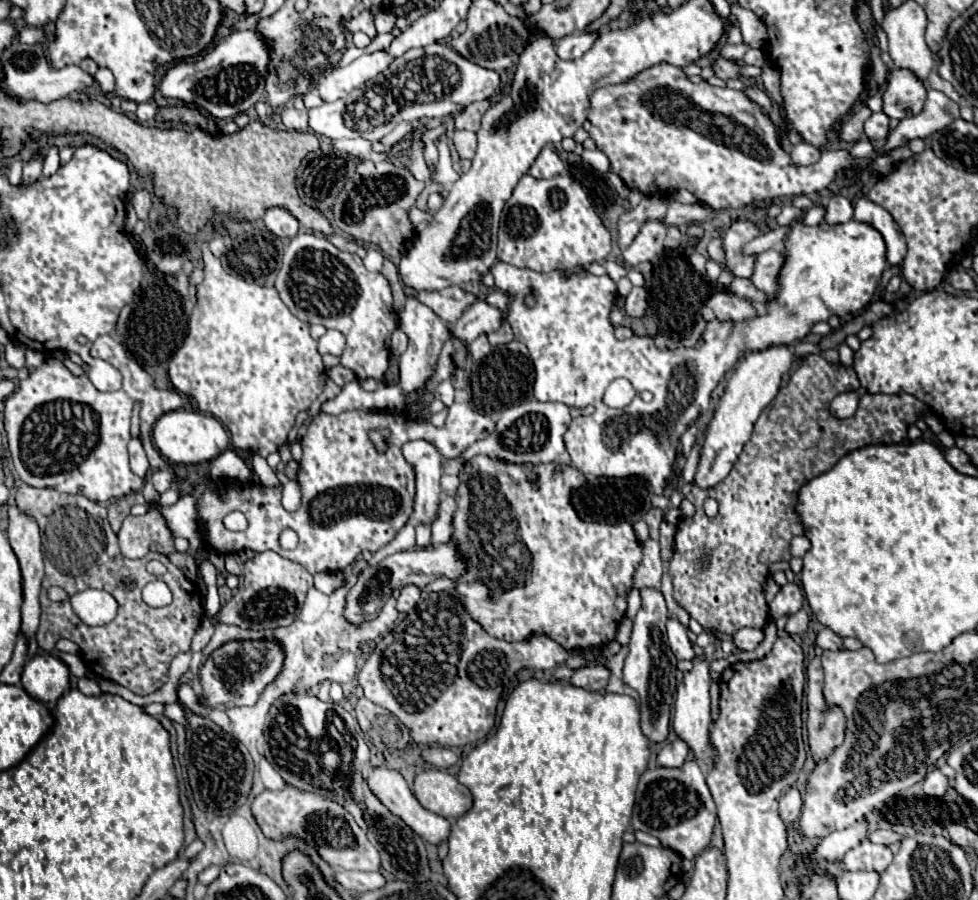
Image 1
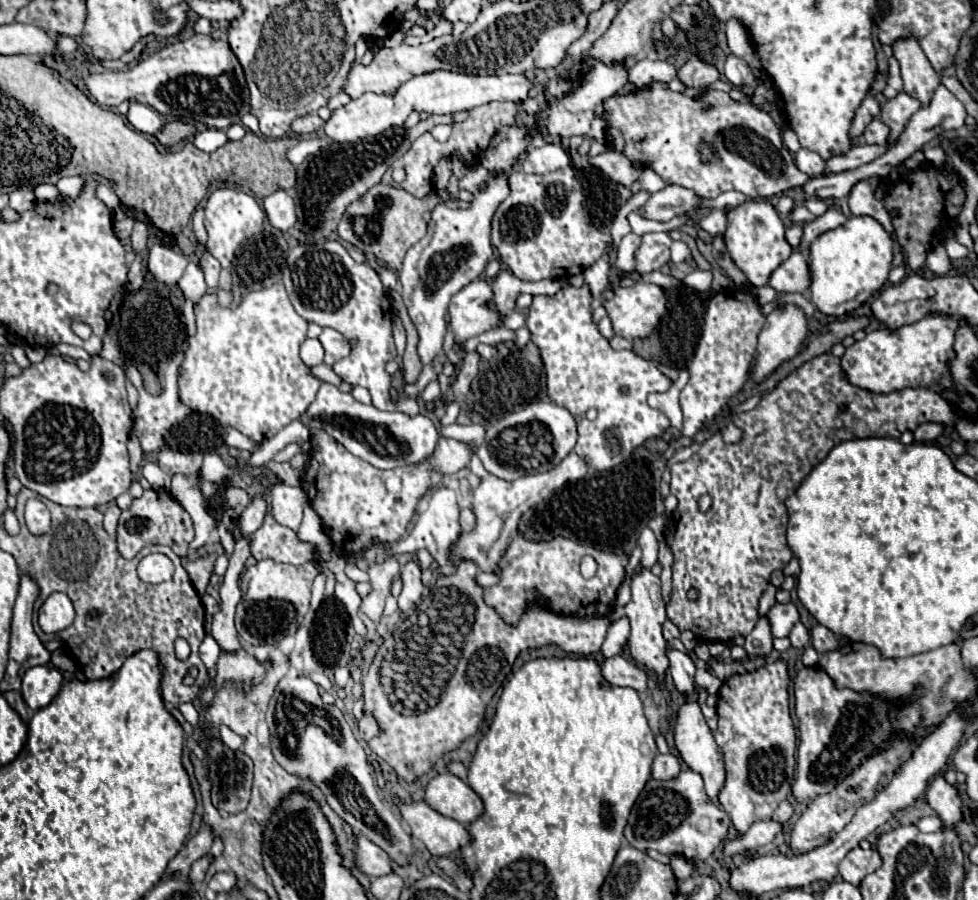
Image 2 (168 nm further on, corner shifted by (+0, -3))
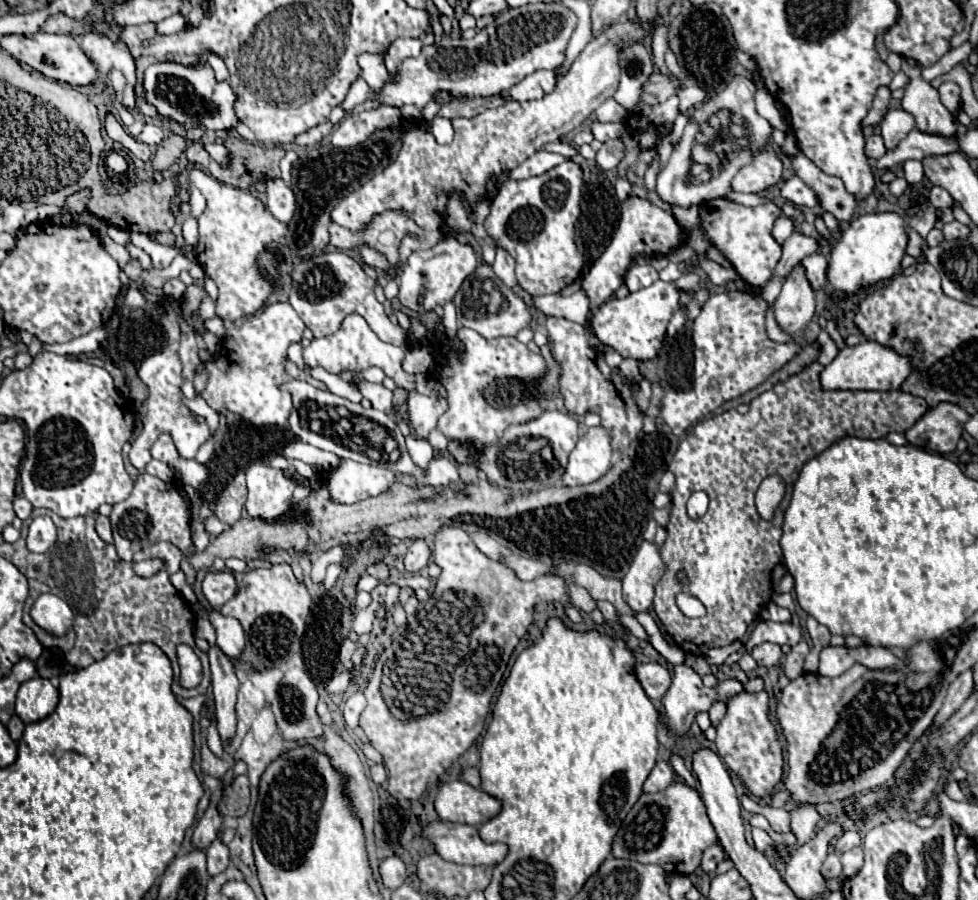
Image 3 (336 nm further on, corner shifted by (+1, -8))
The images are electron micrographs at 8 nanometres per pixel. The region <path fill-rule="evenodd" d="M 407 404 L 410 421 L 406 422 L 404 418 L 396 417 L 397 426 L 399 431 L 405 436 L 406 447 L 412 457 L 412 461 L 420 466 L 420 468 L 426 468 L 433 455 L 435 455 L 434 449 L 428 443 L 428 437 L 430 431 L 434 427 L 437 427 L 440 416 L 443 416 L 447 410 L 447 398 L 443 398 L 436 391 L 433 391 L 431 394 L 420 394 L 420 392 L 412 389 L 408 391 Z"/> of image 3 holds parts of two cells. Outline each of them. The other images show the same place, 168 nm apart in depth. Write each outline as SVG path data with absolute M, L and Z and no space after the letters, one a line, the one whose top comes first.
M412 389L408 391L409 426L413 429L417 439L428 439L430 431L437 427L438 419L447 410L447 398L443 398L436 391L431 394L420 394Z
M396 417L396 421L399 431L405 436L406 447L412 461L420 468L426 468L433 455L435 455L434 449L428 443L428 439L417 439L413 429L409 426L409 422L406 422L404 418Z

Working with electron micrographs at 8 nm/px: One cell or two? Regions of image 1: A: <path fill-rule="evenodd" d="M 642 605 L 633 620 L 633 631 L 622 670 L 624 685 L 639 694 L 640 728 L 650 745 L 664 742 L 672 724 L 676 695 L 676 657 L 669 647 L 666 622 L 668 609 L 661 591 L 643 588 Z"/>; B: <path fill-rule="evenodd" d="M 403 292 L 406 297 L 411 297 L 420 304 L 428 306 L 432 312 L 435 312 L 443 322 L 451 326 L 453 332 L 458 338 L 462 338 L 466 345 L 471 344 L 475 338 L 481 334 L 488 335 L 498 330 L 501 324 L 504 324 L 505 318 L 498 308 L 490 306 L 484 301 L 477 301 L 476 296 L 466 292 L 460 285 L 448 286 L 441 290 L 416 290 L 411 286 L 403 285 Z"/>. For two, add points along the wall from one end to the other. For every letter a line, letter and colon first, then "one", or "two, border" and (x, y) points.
A: one
B: two, border (476, 300), (462, 312), (450, 325)

